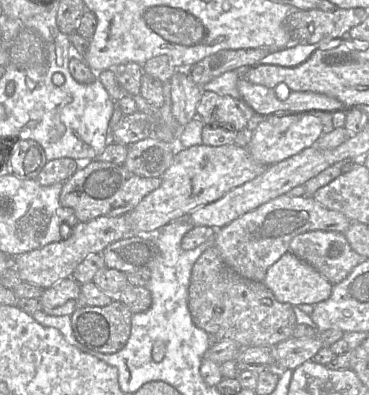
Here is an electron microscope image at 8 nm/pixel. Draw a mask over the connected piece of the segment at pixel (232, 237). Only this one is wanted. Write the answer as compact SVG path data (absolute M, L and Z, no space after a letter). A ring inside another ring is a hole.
M285 194L217 229L214 246L218 248L225 264L237 274L262 282L268 268L289 251L290 241L295 236L317 230L343 233L351 223L345 215L324 207L312 196Z

